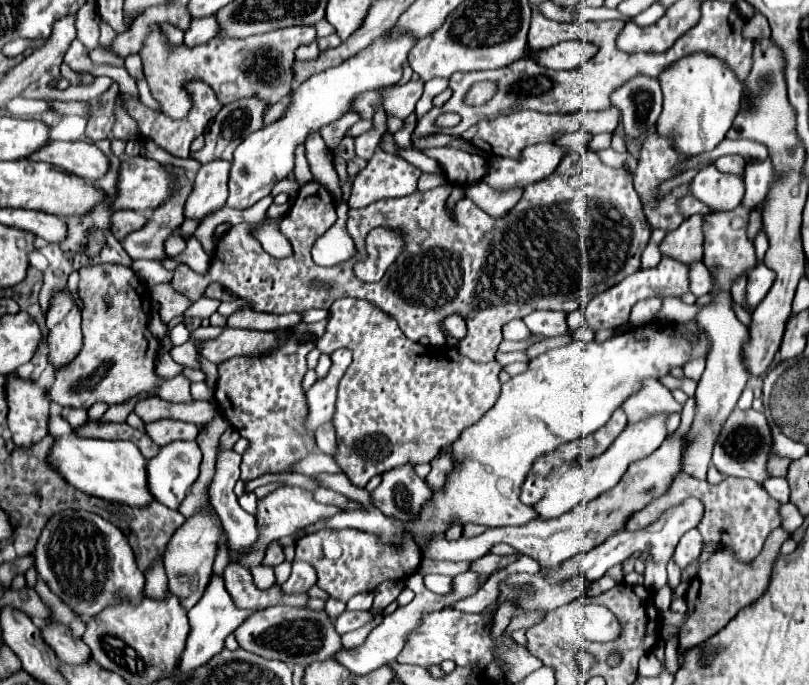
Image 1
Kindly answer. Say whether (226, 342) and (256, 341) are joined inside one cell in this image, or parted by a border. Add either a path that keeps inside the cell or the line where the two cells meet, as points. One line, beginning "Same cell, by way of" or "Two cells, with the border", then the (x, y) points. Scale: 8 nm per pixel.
Same cell, by way of (241, 338)

